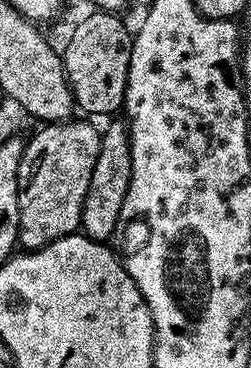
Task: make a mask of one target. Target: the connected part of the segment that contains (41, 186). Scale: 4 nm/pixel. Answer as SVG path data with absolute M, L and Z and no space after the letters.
M69 118L59 122L48 122L24 145L22 162L18 166L18 214L20 215L19 247L24 250L45 248L63 236L73 235L80 228L82 202L86 202L86 190L90 190L90 174L94 174L94 162L98 162L101 129L95 128L87 119Z

